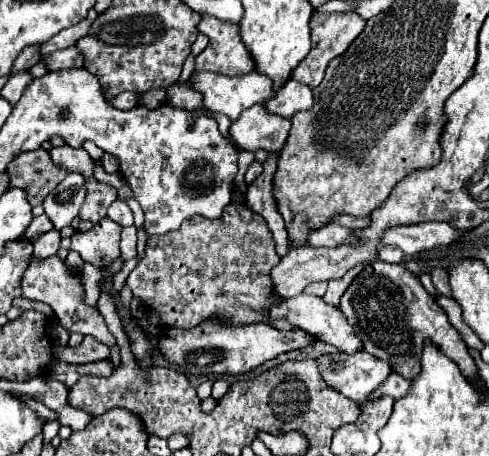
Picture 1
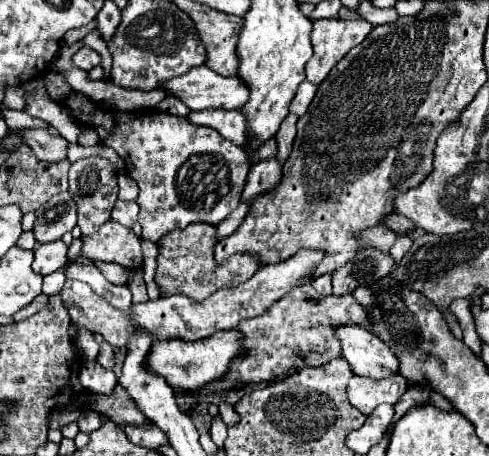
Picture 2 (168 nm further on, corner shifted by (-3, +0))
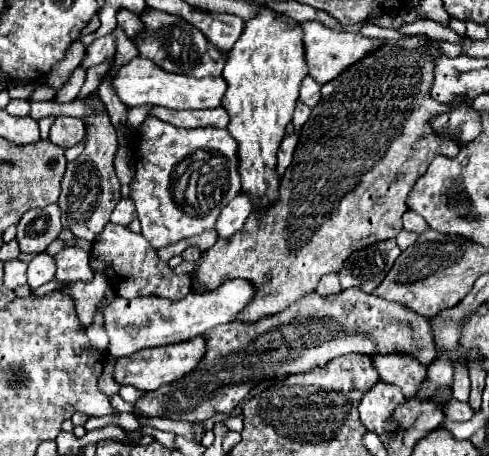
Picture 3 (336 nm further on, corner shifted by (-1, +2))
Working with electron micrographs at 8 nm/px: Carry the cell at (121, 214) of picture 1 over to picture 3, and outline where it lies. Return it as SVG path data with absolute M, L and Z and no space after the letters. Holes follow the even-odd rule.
M121 198L111 214L111 222L113 224L121 224L121 226L129 226L135 220L135 204L131 198Z

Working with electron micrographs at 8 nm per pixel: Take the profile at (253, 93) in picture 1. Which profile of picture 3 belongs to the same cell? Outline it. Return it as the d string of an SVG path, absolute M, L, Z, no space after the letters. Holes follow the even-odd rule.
M137 56L115 74L113 88L117 90L121 102L129 108L141 106L141 104L155 104L155 106L165 106L165 108L173 108L173 110L185 110L185 108L221 106L221 100L227 90L227 82L221 76L193 78L193 76L183 76L183 74L169 74L169 72L157 68L151 60Z

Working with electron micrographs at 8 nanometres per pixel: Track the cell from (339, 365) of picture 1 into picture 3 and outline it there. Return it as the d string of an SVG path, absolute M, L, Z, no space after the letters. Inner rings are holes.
M377 382L359 402L361 422L367 426L367 430L377 434L385 432L385 416L389 416L389 412L393 412L401 400L405 400L401 388L387 382Z

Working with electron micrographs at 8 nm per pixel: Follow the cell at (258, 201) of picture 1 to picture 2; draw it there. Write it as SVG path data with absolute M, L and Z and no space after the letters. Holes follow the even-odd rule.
M289 114L289 116L283 120L283 124L281 124L281 128L279 128L277 136L275 136L275 138L277 138L277 144L279 144L279 154L277 154L277 158L279 158L281 162L285 162L285 160L289 158L289 154L291 154L291 146L293 146L295 134L297 134L297 128L295 128L297 120L299 120L299 116Z

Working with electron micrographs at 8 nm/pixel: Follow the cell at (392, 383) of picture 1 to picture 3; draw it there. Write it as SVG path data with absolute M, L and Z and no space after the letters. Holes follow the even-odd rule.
M451 398L447 404L445 404L445 410L443 410L445 418L447 420L455 420L455 422L465 422L473 416L473 410L467 402L459 402L455 398Z

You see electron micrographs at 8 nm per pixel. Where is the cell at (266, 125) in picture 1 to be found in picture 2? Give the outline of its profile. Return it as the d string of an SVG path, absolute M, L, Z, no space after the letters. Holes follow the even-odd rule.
M201 110L189 112L187 120L191 124L215 128L223 138L231 140L237 146L245 146L249 140L245 116L239 110Z

